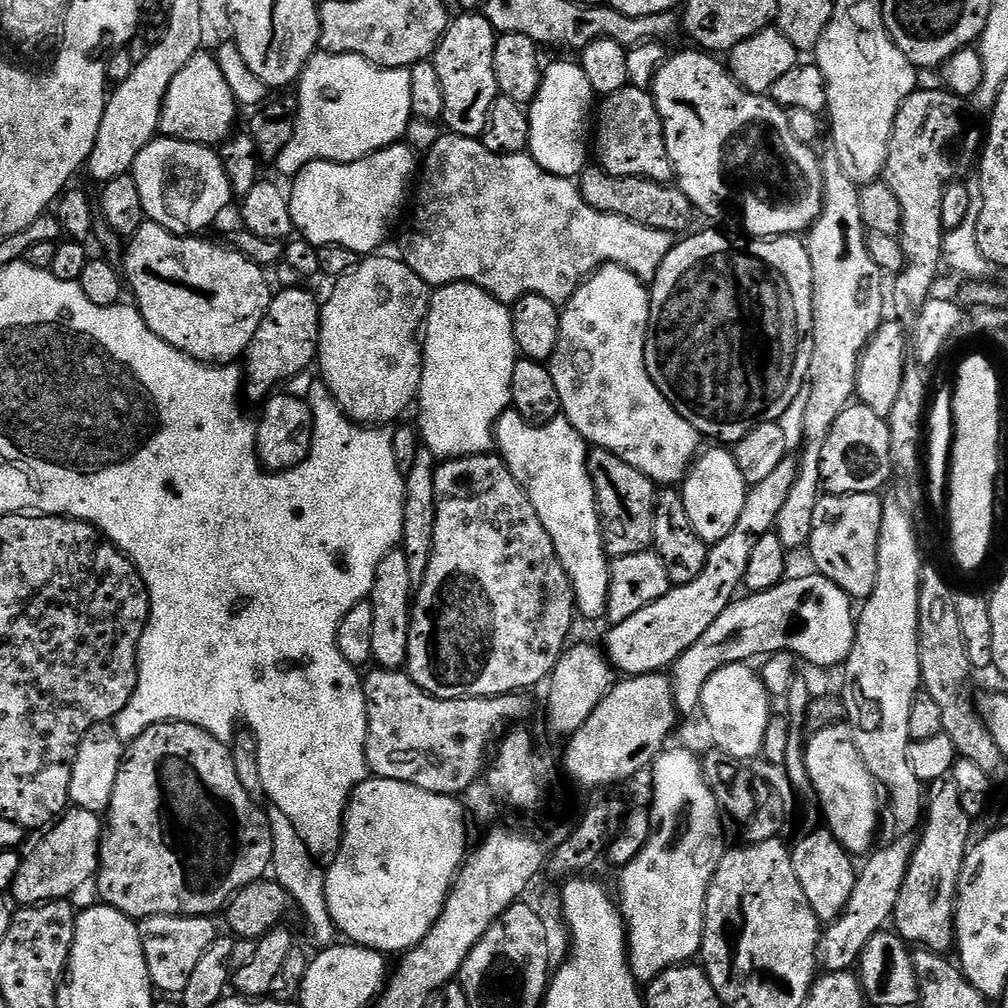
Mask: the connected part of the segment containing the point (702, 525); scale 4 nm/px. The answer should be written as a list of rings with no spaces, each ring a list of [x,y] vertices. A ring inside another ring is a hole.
[[[712,447],[716,448],[710,449],[709,452],[701,451],[697,455],[682,481],[682,495],[690,526],[694,526],[698,538],[702,538],[710,546],[730,534],[737,525],[750,489],[742,478],[742,470],[738,470],[735,455],[727,447]]]

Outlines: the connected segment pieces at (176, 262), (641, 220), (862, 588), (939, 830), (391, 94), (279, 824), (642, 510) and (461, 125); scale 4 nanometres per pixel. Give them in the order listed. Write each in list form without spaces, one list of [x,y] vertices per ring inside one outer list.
[[[145,222],[141,228],[130,237],[126,247],[123,249],[122,257],[124,256],[124,268],[122,264],[122,272],[126,277],[126,284],[130,292],[136,295],[136,300],[134,299],[135,307],[140,309],[146,326],[150,326],[150,330],[154,330],[154,334],[158,334],[158,338],[162,338],[167,344],[174,346],[178,351],[185,352],[188,356],[193,356],[196,360],[201,360],[203,364],[231,364],[239,361],[241,357],[247,353],[254,334],[258,334],[258,326],[262,326],[262,318],[270,306],[274,295],[274,288],[268,285],[268,280],[264,277],[267,276],[265,269],[258,267],[254,262],[250,262],[238,249],[229,246],[227,243],[224,243],[225,245],[215,244],[212,240],[200,239],[204,238],[196,234],[178,236],[175,232],[163,228],[161,224]]]
[[[589,166],[580,173],[578,187],[582,198],[590,206],[594,206],[594,210],[611,216],[621,216],[654,230],[684,234],[689,231],[688,223],[694,217],[692,203],[686,198],[684,191],[671,183],[659,184],[646,178],[615,176],[605,168]]]
[[[877,493],[866,494],[831,494],[821,495],[818,506],[814,506],[814,526],[810,530],[810,538],[806,552],[812,555],[812,564],[817,573],[830,582],[838,585],[843,592],[851,596],[853,601],[863,602],[874,590],[874,582],[878,578],[878,530],[882,530],[882,510],[884,500]]]
[[[951,779],[935,780],[927,789],[926,796],[926,815],[922,820],[924,833],[921,834],[920,841],[918,839],[915,841],[912,849],[912,861],[908,866],[906,880],[902,882],[902,892],[898,894],[894,913],[894,928],[909,945],[919,946],[929,952],[948,954],[954,948],[956,887],[960,881],[964,855],[970,847],[970,839],[968,840],[969,813],[966,811],[964,803],[958,798],[958,790],[952,784]]]
[[[317,51],[311,56],[301,72],[298,81],[298,103],[296,105],[296,125],[294,138],[286,142],[286,150],[278,154],[274,161],[277,168],[287,178],[295,178],[310,162],[329,160],[335,164],[358,162],[392,144],[405,139],[404,131],[414,117],[410,106],[410,74],[406,68],[380,68],[361,56],[339,56]]]
[[[289,819],[274,820],[271,824],[272,840],[272,876],[276,883],[280,884],[292,896],[293,903],[301,910],[306,918],[308,930],[313,942],[318,948],[333,945],[338,930],[329,912],[329,904],[325,896],[325,878],[327,871],[317,863],[302,842],[294,824]]]
[[[592,448],[588,454],[588,473],[594,482],[596,505],[600,511],[600,526],[604,534],[604,551],[609,557],[638,554],[652,548],[654,510],[657,485],[642,470],[634,470],[630,462],[622,462],[610,450]]]
[[[468,10],[449,23],[434,53],[438,79],[442,81],[442,98],[446,98],[443,127],[454,136],[483,137],[490,110],[500,87],[494,78],[494,46],[498,35],[492,23],[479,11]]]

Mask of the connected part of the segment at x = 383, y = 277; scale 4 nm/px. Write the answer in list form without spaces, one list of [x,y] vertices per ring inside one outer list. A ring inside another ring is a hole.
[[[373,254],[367,258],[361,259],[358,267],[346,276],[339,277],[335,281],[336,289],[332,292],[332,297],[323,301],[320,309],[320,351],[318,353],[318,369],[322,382],[328,387],[328,396],[338,402],[338,406],[344,413],[360,426],[388,426],[391,420],[396,420],[408,407],[417,403],[420,395],[420,383],[422,382],[422,370],[424,369],[424,353],[422,351],[421,341],[418,339],[418,333],[422,325],[428,318],[428,301],[430,299],[429,285],[417,272],[405,264],[403,259],[392,256],[380,256],[384,254]]]

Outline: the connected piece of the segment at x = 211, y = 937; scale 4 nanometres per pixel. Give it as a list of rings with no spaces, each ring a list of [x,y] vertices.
[[[148,916],[139,921],[142,954],[146,954],[146,970],[150,970],[152,987],[157,993],[178,994],[186,990],[202,954],[216,940],[216,922],[206,916]]]

